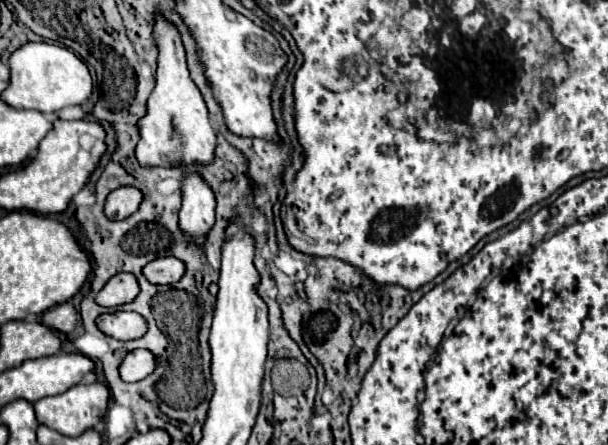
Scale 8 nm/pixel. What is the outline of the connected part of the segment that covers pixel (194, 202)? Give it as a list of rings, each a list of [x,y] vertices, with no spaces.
[[[191,172],[181,180],[181,198],[179,226],[189,238],[201,244],[215,222],[215,194],[201,174]]]

